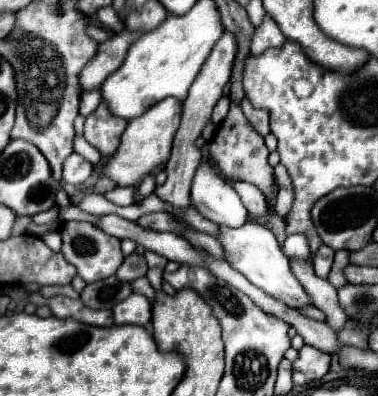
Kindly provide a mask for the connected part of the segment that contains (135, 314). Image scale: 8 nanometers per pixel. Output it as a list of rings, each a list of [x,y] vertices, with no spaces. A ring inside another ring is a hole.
[[[131,293],[127,299],[119,301],[113,307],[115,325],[143,325],[151,323],[151,303],[143,295]]]

